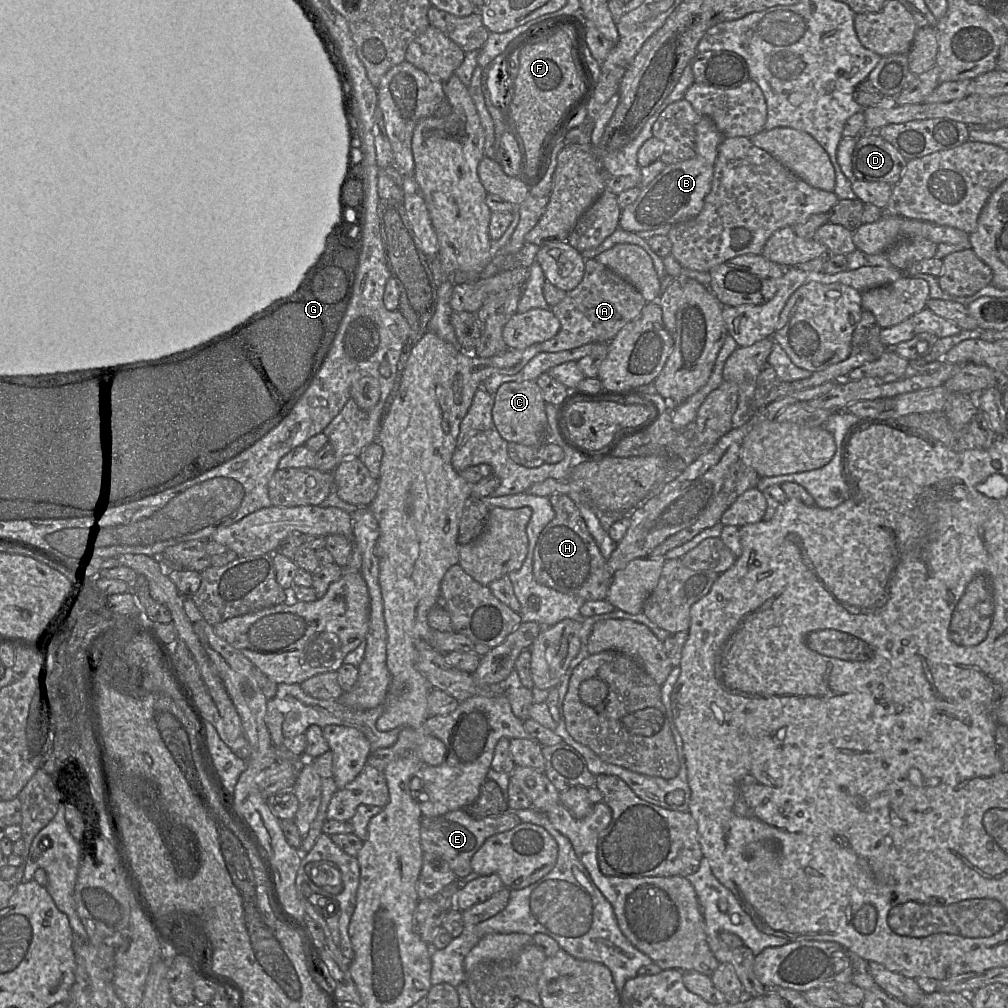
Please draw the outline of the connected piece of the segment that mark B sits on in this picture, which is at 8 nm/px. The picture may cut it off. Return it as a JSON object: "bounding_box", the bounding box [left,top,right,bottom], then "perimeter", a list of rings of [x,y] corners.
{"bounding_box":[619,117,723,233],"perimeter":[[[702,117],[696,125],[695,156],[666,165],[649,185],[642,188],[637,199],[622,210],[619,227],[628,232],[639,233],[664,225],[674,225],[698,215],[711,190],[717,149],[723,139],[714,122],[708,117]]]}

